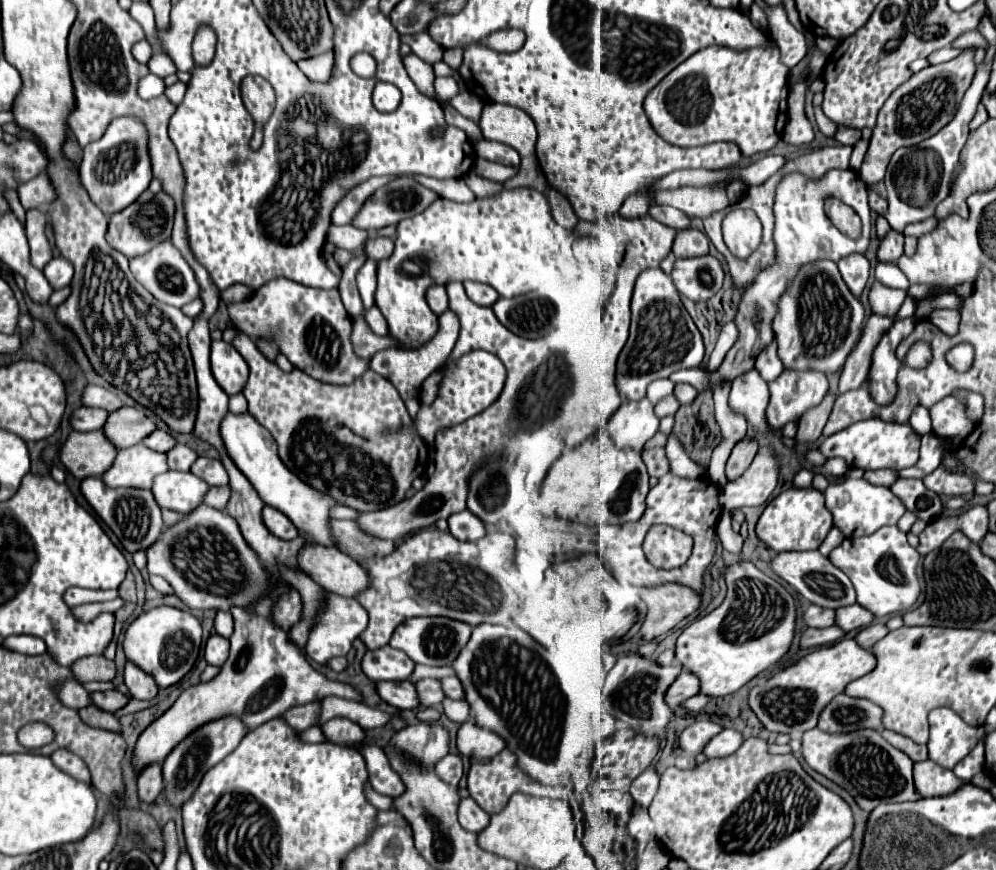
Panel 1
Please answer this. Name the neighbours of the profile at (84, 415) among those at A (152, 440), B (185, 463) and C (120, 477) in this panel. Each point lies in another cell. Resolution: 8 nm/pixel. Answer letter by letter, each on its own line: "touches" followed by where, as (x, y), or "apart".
A: apart
B: apart
C: apart

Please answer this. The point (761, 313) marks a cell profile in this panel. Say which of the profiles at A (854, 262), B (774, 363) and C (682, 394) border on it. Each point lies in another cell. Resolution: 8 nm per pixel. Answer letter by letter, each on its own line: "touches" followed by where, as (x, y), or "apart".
A: touches (850, 254)
B: touches (760, 354)
C: touches (690, 385)

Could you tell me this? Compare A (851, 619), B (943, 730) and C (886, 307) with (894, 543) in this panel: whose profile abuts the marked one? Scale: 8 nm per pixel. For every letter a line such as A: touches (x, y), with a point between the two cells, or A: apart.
A: touches (867, 609)
B: apart
C: apart

